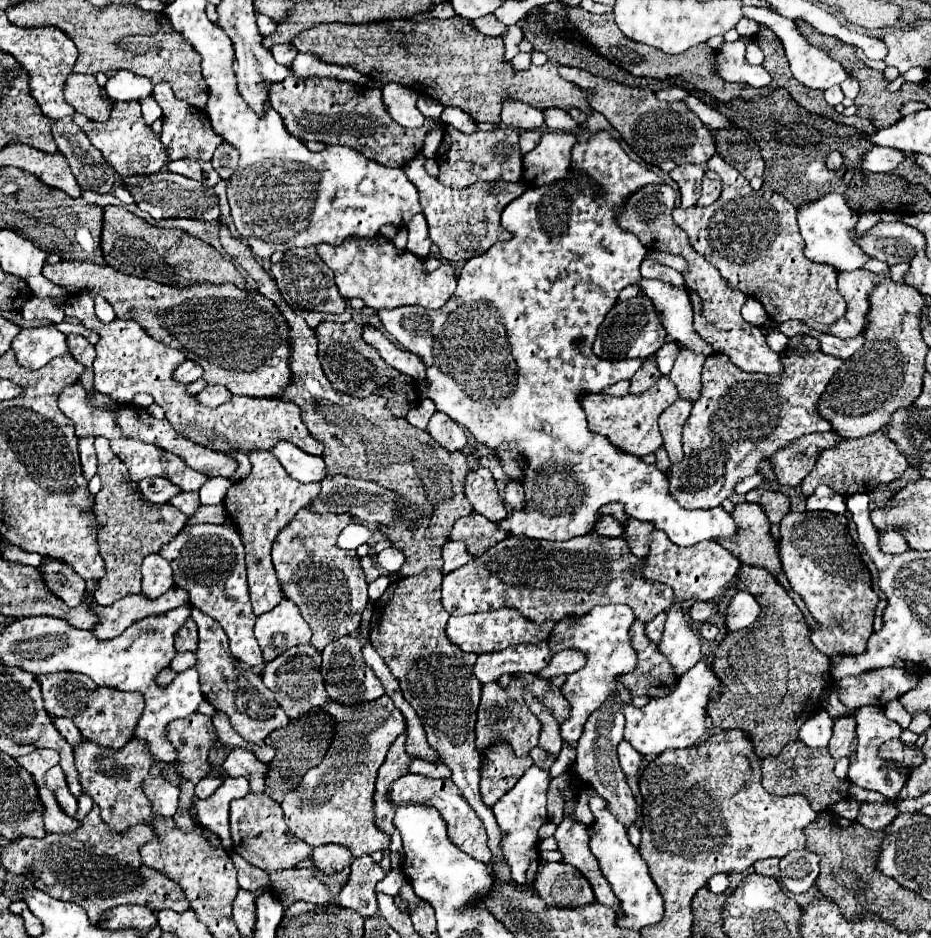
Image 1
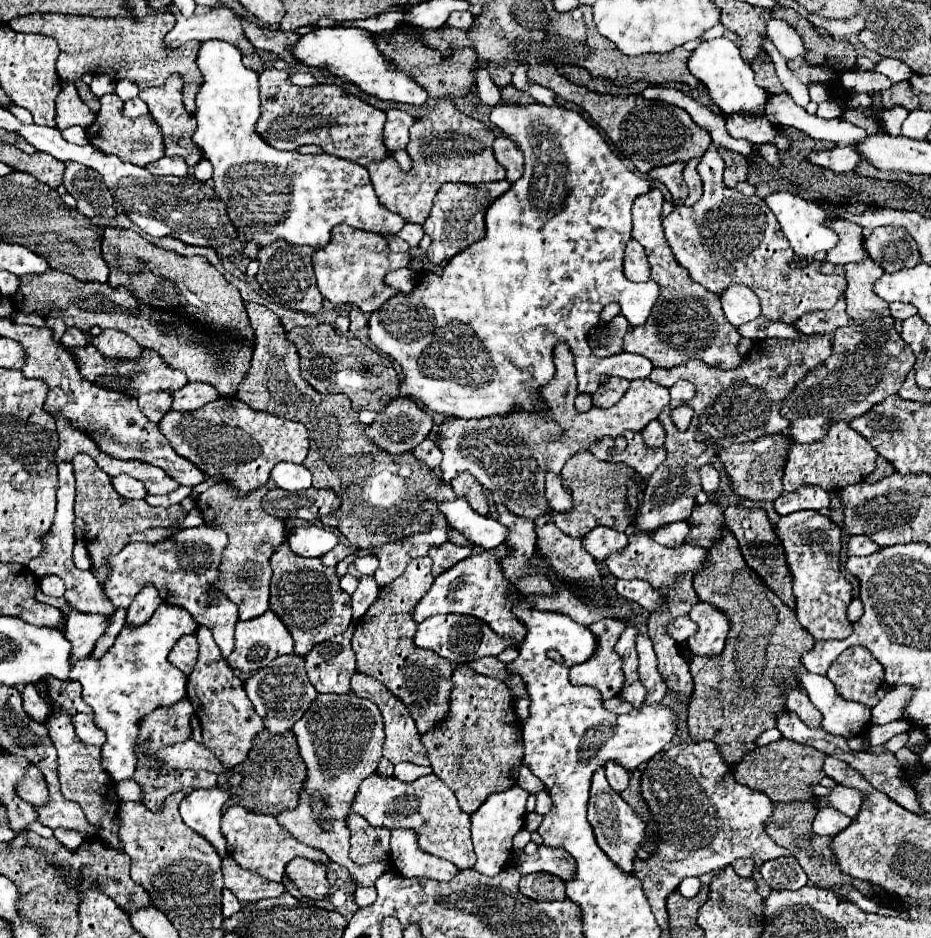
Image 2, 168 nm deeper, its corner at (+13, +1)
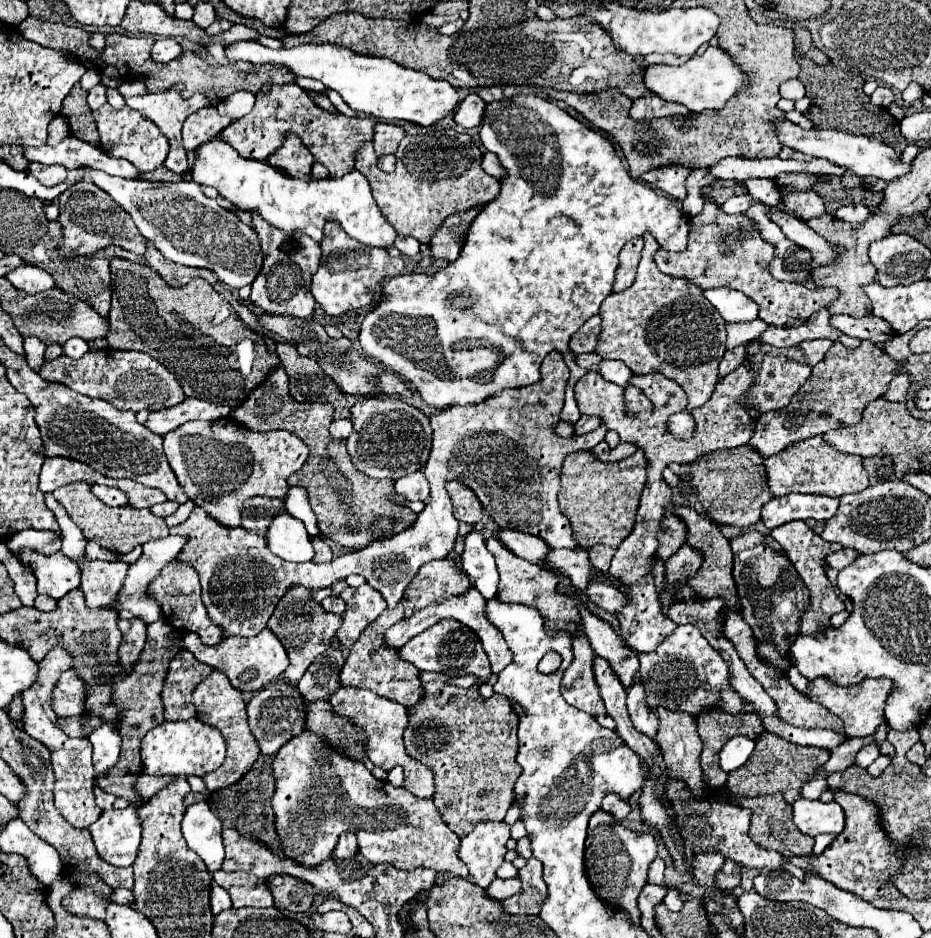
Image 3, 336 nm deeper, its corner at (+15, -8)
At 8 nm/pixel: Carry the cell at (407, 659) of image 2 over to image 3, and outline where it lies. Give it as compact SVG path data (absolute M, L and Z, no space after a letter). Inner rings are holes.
M401 601L395 609L385 609L357 639L357 643L351 647L349 657L341 669L341 687L359 687L369 689L381 697L393 699L405 707L415 705L423 697L421 681L419 681L419 669L413 663L407 663L399 657L399 651L385 649L383 647L383 633L389 625L403 619L403 603Z

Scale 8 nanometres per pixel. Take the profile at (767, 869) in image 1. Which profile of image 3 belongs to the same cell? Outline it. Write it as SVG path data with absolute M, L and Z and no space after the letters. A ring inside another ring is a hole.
M727 861L723 863L723 867L719 869L717 877L715 877L715 887L717 889L733 889L733 887L739 887L739 881L741 881L741 869L735 861Z

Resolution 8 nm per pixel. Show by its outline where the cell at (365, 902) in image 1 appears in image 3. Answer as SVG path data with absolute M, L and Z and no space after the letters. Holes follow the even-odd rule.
M343 833L341 837L339 837L339 843L337 843L337 847L335 847L335 853L333 853L333 857L335 859L355 859L355 855L357 855L357 837L353 835L353 833Z

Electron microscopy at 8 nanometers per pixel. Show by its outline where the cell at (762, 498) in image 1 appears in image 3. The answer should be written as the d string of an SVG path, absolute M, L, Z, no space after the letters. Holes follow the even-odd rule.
M747 531L731 541L733 549L733 579L739 595L741 615L753 629L753 635L765 643L773 641L781 653L787 653L791 647L789 637L799 635L799 623L803 611L809 607L811 593L801 581L799 573L793 569L791 561L775 553L765 545L765 539L759 531Z

